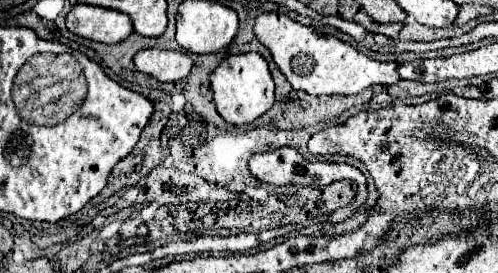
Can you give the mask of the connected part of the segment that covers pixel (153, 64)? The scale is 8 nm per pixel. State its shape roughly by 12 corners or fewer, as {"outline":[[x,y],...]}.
{"outline":[[147,48],[135,68],[159,82],[177,82],[193,60],[185,52]]}

